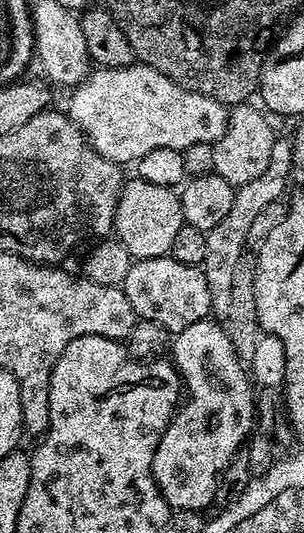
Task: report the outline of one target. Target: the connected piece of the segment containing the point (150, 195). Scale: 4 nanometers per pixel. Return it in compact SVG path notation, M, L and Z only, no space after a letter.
M134 176L132 180L126 180L122 184L115 207L113 233L116 240L120 241L123 247L127 247L129 254L138 261L168 257L171 254L171 243L175 243L179 227L185 224L178 190L147 183L138 176Z

